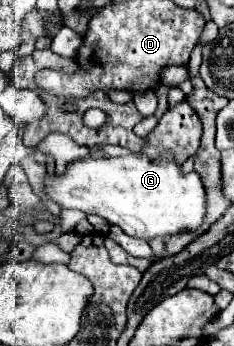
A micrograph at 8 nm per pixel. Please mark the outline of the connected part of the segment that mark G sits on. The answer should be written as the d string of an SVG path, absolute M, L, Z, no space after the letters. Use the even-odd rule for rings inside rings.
M127 155L127 157L109 157L95 159L85 157L67 165L63 173L45 173L43 177L47 199L55 201L61 209L79 209L85 213L97 213L107 219L111 225L119 225L127 235L139 239L165 239L177 235L183 229L197 229L205 217L205 189L195 171L183 175L181 165L173 161L173 157L151 159L147 155Z

